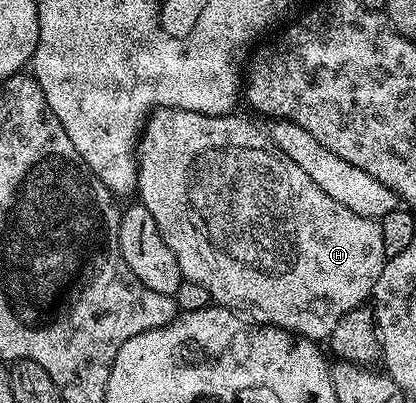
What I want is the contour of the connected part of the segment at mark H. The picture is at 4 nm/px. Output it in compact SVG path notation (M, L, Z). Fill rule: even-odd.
M159 107L147 119L138 144L136 195L137 198L142 198L139 199L141 206L146 207L148 213L152 213L152 221L156 221L156 229L160 229L160 237L164 237L168 249L172 249L182 270L183 279L191 279L204 285L204 289L208 289L211 300L217 306L227 307L228 310L259 325L280 327L283 331L302 335L305 339L329 340L332 329L336 329L336 321L340 321L344 313L363 306L373 296L376 281L386 264L384 237L380 237L379 220L358 217L344 205L328 197L288 154L274 144L265 130L262 132L256 124L241 119L238 113L201 115L191 111L175 111L173 107Z

